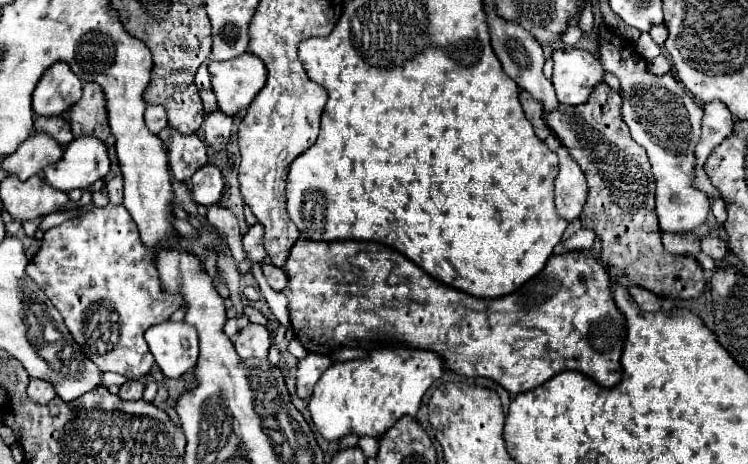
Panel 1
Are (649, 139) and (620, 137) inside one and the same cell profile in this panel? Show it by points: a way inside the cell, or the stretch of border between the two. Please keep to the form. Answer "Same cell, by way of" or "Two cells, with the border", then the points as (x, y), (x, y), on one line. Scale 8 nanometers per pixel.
Two cells, with the border (621, 93), (623, 97), (622, 115), (624, 123), (627, 124), (628, 129), (631, 131), (633, 140), (646, 150), (656, 182), (656, 194)

